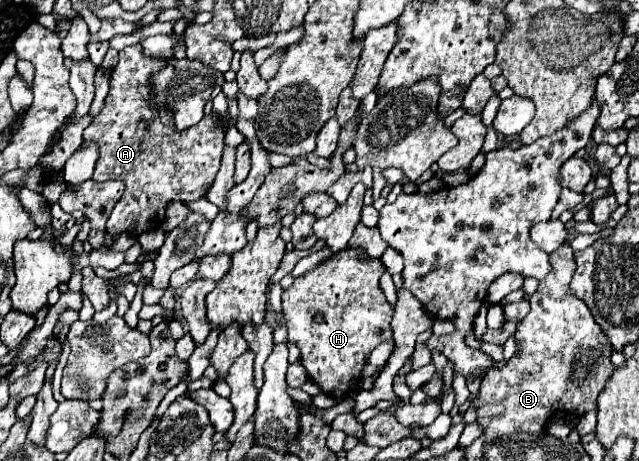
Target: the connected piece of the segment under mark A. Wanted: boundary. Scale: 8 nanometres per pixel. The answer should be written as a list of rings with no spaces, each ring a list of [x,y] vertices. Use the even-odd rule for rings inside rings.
[[[130,45],[120,51],[120,63],[112,69],[112,79],[110,79],[110,93],[104,101],[102,111],[98,117],[84,129],[84,141],[96,141],[100,145],[100,159],[94,169],[94,181],[110,181],[110,179],[120,179],[126,185],[126,193],[122,201],[116,203],[108,217],[108,233],[118,237],[120,233],[134,233],[140,235],[144,231],[150,231],[158,227],[160,221],[164,221],[164,211],[166,205],[172,201],[196,201],[204,197],[206,185],[214,181],[218,167],[220,167],[220,157],[224,149],[224,133],[212,125],[212,117],[204,117],[198,127],[190,127],[186,131],[176,131],[174,125],[170,123],[170,113],[162,107],[152,107],[152,95],[150,95],[150,85],[148,77],[162,69],[166,61],[160,59],[148,59],[142,53],[140,45]]]

